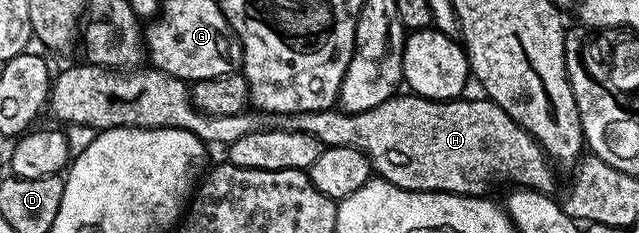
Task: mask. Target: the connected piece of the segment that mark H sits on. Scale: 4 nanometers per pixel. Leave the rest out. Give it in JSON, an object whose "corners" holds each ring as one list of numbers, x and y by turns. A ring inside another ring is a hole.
{"corners":[[80,62,72,68,67,68,63,73,54,77,51,94,49,97,49,112,52,112,58,123,76,124,79,128,91,128,90,130,102,130,105,128,180,128,181,130,189,130,195,137,208,146,214,144,223,144,222,146,230,146,233,142,237,142,237,138,245,138,245,134,253,134,261,130,281,130,282,132,300,132,301,134,309,134,313,138,317,138,319,143,332,148,333,146,349,146,363,152,371,159,371,167,377,173,378,179,388,180,393,186,404,188,405,190,413,190,414,192,452,192,458,196,483,196,486,188,490,184,515,184,516,189,530,188,532,192,554,193,555,188,555,172,552,161,549,159,543,147,533,139,529,133,521,127,517,122,513,122,513,118,509,118,509,114,505,114,505,110,501,110,501,106,497,106,493,101,480,98,480,100,467,100,468,98,460,98,458,100,430,100,424,96,416,96,414,94,396,94,388,98,385,102,381,102,381,106,373,106,373,110,365,110,364,112,344,112,335,108,326,108,323,112,298,112,297,114,277,114,276,112,261,112,255,110,244,110,237,114,225,114,224,116,210,116,204,112,198,112,195,109,195,103,191,100,191,90,188,81,177,78,173,74,165,74,160,68,154,66,140,66,134,70,101,70,95,64]]}

